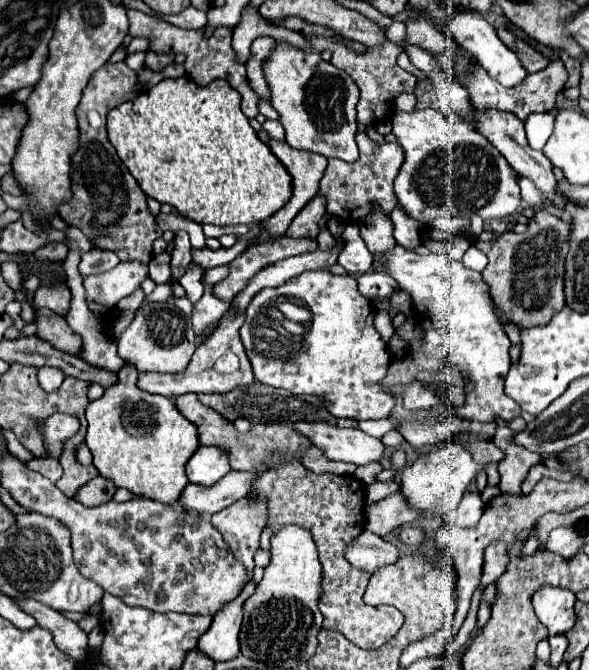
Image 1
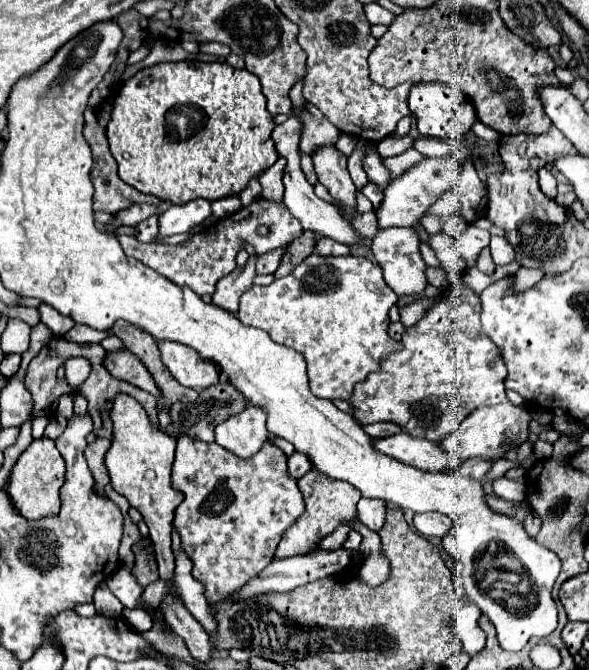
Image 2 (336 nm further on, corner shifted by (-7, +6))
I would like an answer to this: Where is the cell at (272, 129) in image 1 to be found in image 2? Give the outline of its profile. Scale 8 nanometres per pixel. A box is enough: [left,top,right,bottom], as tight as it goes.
[118,199,302,295]

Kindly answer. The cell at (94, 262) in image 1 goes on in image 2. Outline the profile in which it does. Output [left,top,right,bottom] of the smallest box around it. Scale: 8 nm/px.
[136,215,160,243]

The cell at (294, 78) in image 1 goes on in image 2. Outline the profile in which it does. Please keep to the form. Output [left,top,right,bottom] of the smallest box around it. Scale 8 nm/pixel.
[312,147,356,211]

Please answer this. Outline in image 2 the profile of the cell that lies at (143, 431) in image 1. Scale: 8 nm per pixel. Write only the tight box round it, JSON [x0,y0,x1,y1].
[106,395,184,581]

